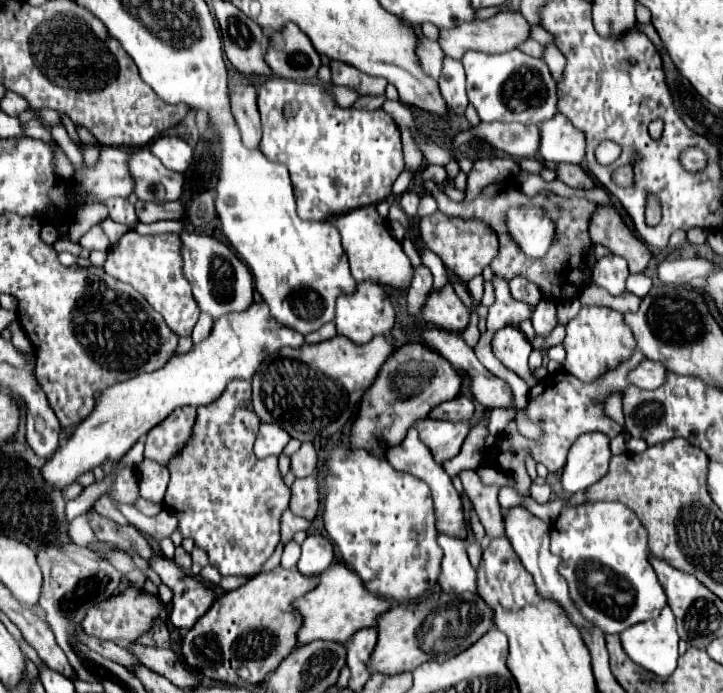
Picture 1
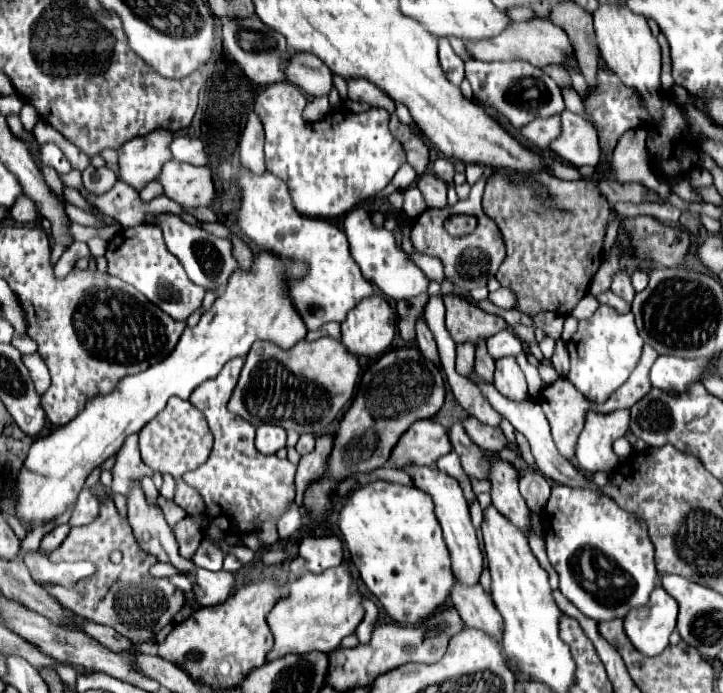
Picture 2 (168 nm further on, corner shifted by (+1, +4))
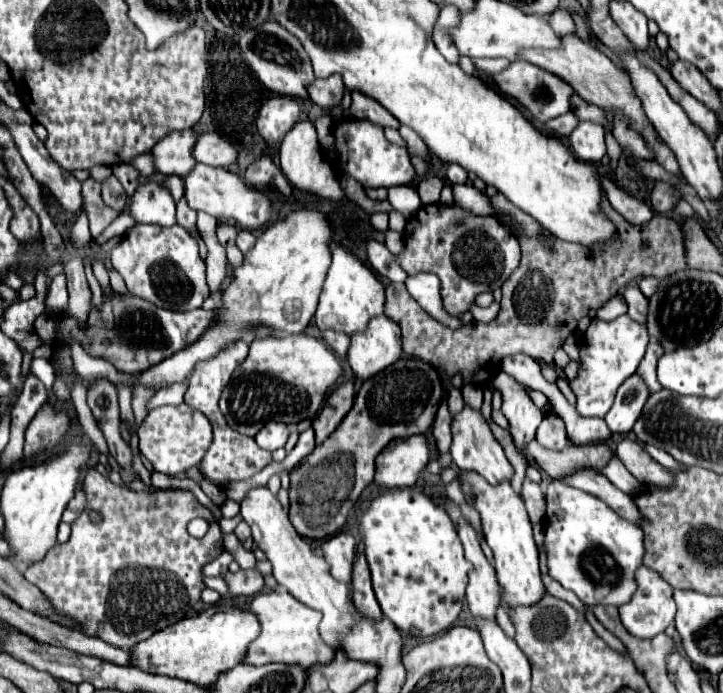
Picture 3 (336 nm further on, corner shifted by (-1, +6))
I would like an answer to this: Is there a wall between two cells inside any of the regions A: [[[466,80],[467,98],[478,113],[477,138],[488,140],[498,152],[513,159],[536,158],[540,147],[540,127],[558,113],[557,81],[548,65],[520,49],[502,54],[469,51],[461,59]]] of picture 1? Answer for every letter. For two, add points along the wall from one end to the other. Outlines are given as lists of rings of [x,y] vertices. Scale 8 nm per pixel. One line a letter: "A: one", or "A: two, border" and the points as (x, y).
A: two, border (480, 122), (515, 121), (538, 125)

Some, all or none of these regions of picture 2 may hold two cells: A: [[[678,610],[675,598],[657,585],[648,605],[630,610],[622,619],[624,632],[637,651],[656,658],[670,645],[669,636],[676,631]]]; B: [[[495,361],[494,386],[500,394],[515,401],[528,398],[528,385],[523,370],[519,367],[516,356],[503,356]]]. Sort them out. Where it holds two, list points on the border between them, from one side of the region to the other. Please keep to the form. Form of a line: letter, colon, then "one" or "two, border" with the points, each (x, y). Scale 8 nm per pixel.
A: one
B: one

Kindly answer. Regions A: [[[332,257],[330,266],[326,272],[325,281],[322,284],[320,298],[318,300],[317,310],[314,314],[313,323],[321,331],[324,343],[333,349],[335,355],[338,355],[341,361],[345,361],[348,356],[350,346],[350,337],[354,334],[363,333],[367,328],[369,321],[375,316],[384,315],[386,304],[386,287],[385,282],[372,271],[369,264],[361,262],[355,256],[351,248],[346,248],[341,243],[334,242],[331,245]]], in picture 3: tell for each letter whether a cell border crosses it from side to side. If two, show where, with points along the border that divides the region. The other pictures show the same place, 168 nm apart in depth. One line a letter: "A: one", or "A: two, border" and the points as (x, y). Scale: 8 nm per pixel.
A: two, border (321, 331), (332, 329), (350, 336)

